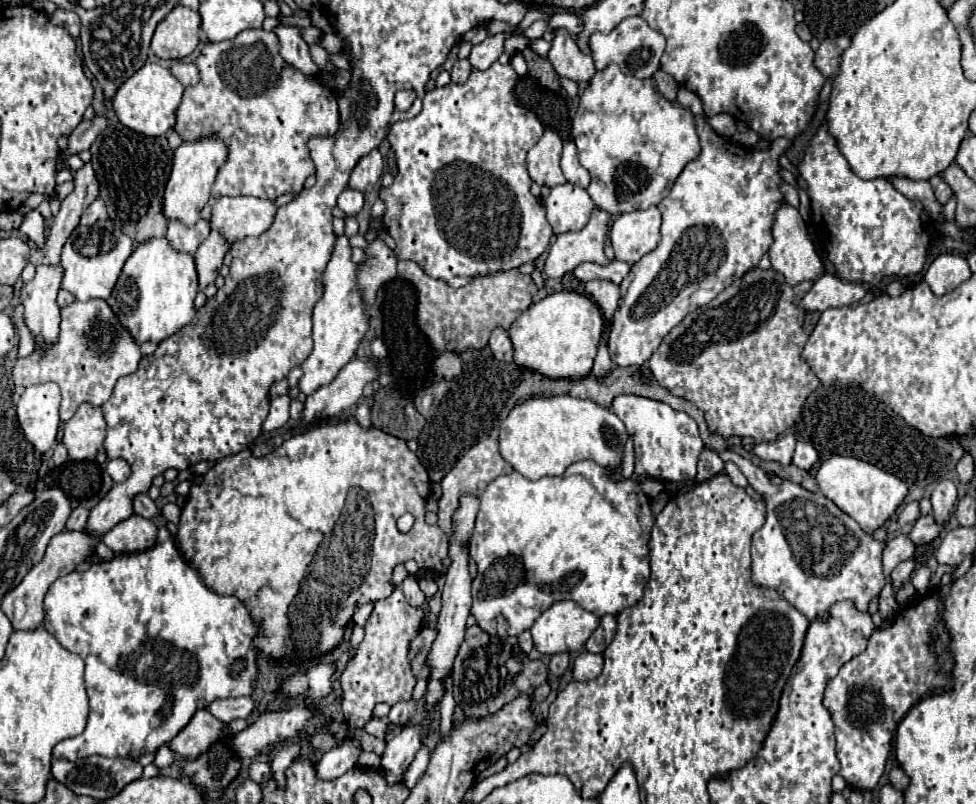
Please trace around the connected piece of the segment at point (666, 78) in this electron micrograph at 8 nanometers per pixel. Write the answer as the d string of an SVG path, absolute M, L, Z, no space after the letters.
M656 72L653 76L656 83L657 90L669 101L675 101L677 98L677 92L679 84L669 74L663 72Z

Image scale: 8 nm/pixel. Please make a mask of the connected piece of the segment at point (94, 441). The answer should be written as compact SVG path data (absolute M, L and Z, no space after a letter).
M79 405L77 413L63 427L63 443L69 451L69 457L75 461L95 459L99 447L105 441L107 423L101 407Z

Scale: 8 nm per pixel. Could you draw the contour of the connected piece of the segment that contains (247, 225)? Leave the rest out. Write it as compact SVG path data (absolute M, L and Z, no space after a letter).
M221 197L213 205L211 227L223 231L223 235L235 243L243 237L259 237L269 229L277 205L271 199L259 197Z

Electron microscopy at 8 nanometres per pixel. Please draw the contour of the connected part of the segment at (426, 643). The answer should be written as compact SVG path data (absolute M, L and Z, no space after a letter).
M423 627L419 631L419 635L413 639L411 643L411 651L409 651L409 659L411 659L411 667L413 667L413 673L419 681L427 681L427 675L429 675L429 663L427 663L427 655L429 655L429 649L433 647L433 641L437 637L437 629L429 629L429 627Z

